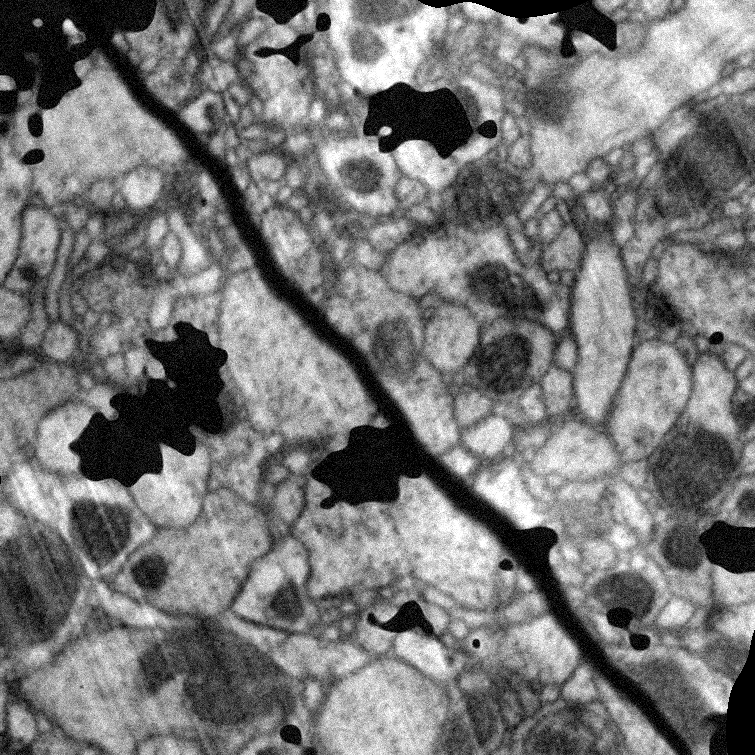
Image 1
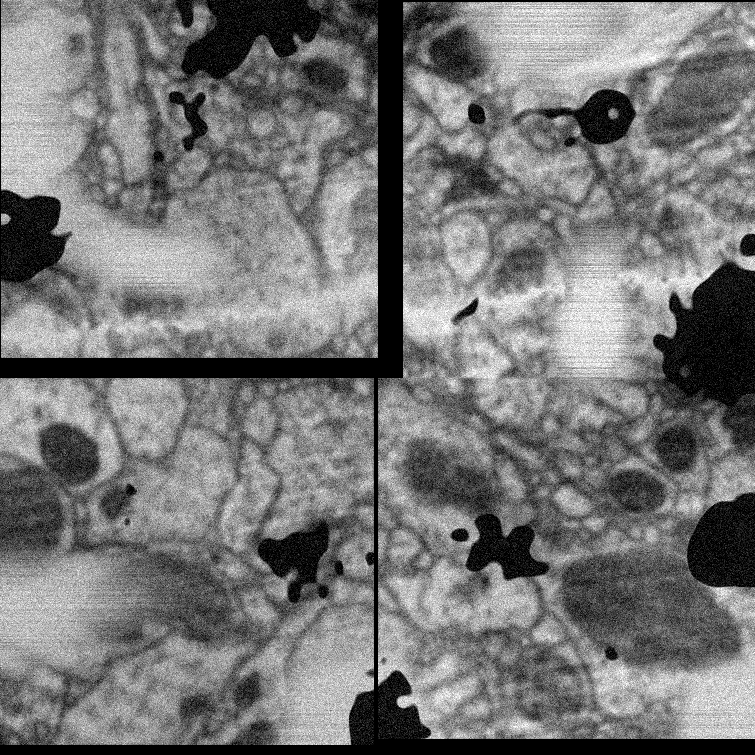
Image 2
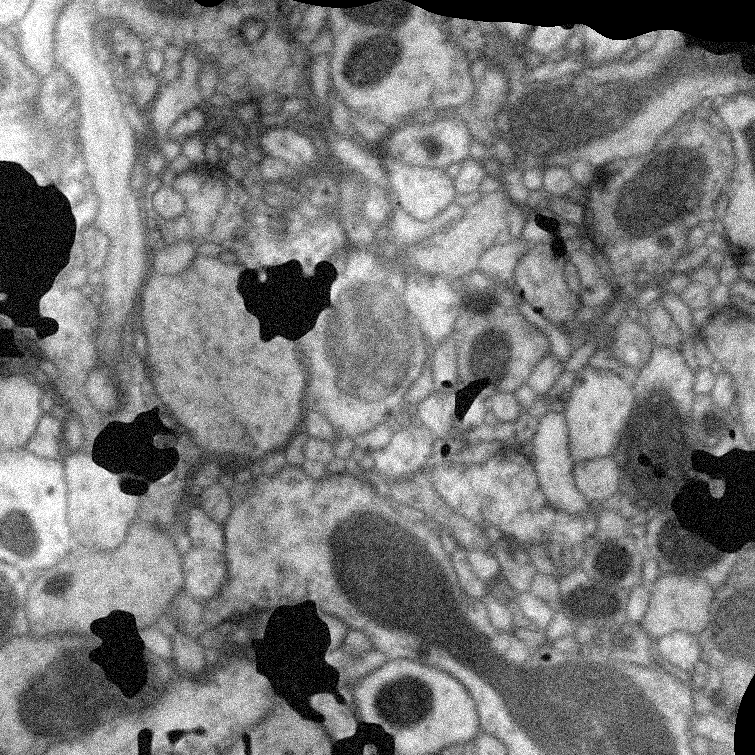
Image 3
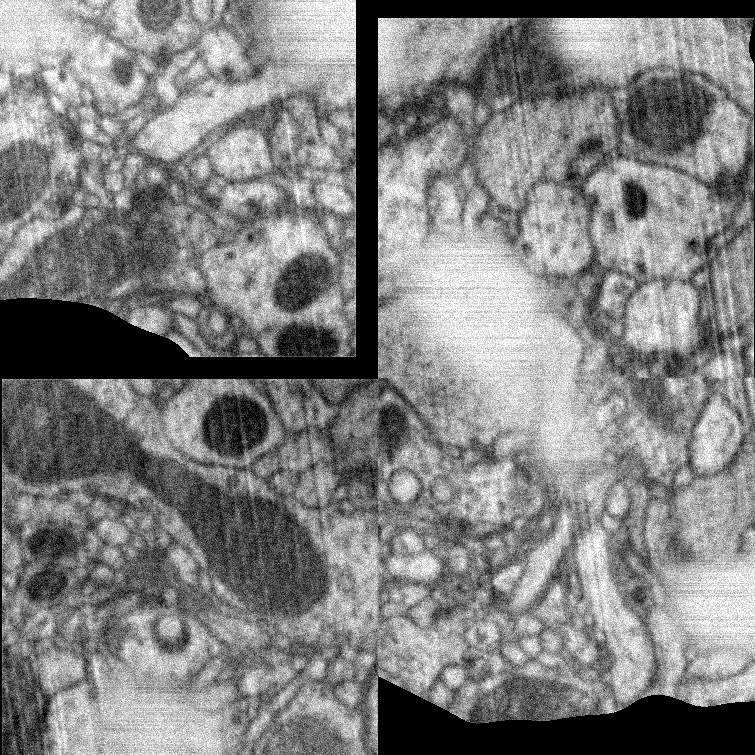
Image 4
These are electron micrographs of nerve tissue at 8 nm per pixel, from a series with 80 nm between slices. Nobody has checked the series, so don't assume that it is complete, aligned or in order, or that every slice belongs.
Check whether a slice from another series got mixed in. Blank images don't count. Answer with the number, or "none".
none

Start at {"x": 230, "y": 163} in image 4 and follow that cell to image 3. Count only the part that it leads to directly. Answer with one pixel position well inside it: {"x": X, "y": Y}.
{"x": 423, "y": 193}

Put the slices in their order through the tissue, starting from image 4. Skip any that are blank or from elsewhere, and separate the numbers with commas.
4, 3, 2, 1

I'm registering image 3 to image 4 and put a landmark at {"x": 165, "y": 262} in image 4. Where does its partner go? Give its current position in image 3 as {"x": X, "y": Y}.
{"x": 512, "y": 96}

